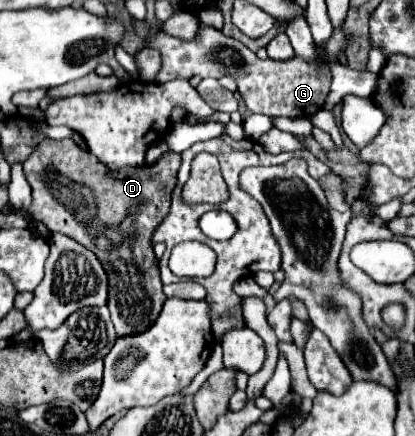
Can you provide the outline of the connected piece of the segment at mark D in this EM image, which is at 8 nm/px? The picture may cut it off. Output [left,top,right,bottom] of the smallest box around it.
[23,140,181,336]

